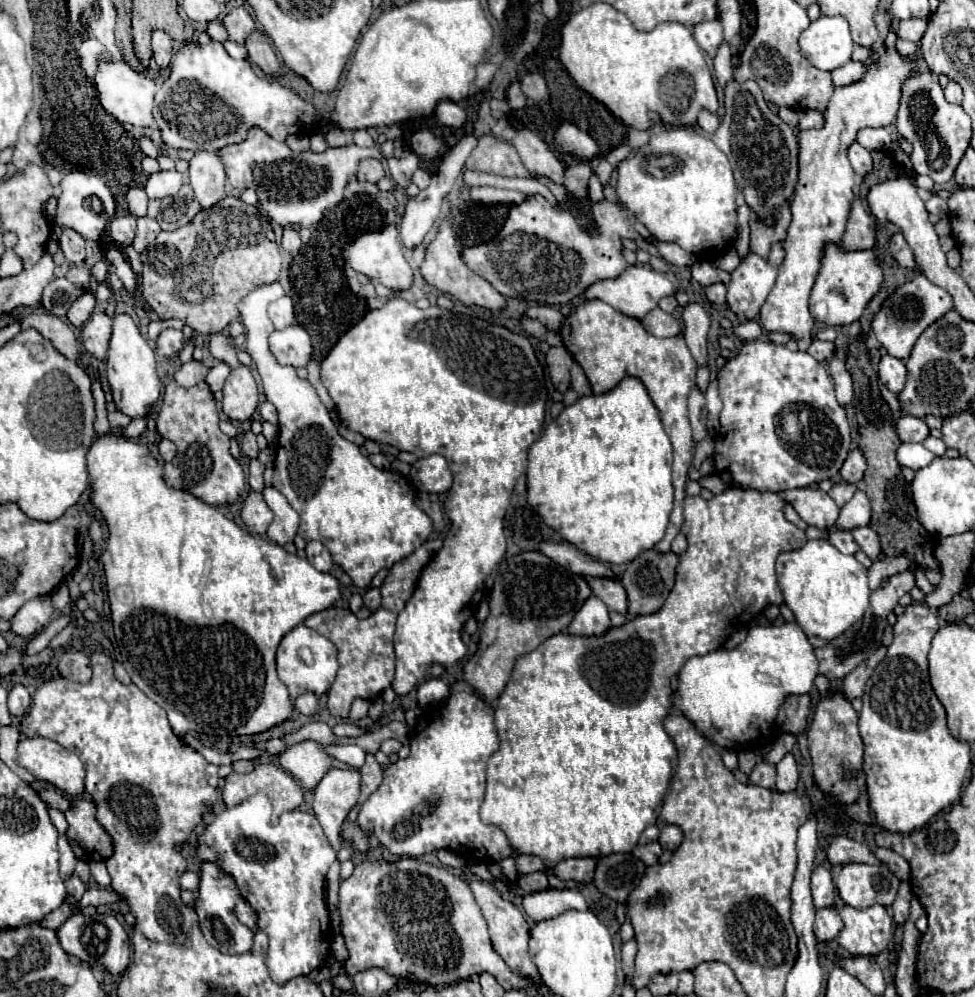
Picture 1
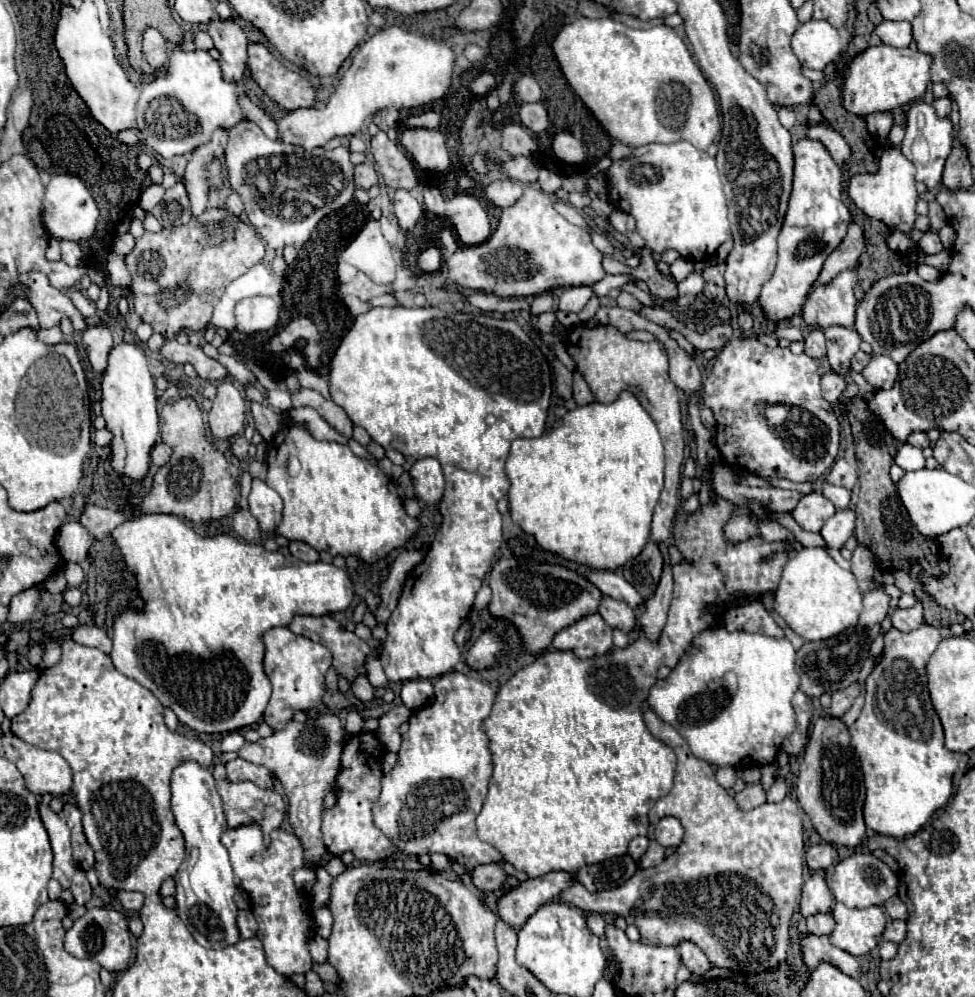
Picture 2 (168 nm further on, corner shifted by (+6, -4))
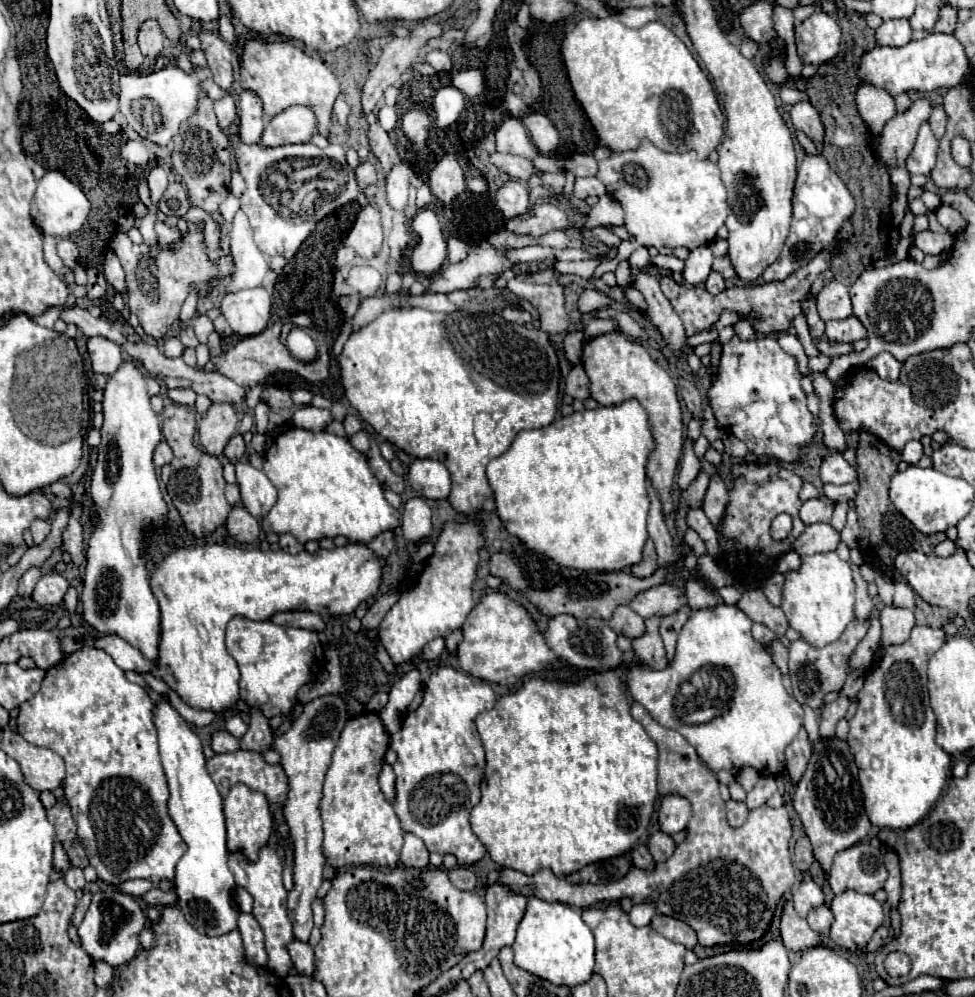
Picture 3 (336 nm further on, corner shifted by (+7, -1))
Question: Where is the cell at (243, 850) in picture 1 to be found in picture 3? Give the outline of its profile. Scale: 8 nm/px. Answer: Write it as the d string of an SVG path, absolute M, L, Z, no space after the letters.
M264 846L260 850L260 858L256 862L248 862L242 852L230 852L228 866L236 878L236 884L246 888L254 898L252 914L264 932L264 946L266 946L266 954L268 954L266 966L270 970L274 970L278 976L286 978L290 974L290 970L294 968L294 962L288 954L288 944L294 940L294 932L292 932L292 922L288 918L288 908L286 908L288 892L282 886L282 860L280 860L278 852L272 846Z

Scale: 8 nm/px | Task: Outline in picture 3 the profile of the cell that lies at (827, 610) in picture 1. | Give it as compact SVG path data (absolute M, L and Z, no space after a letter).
M836 552L800 556L802 564L798 570L784 572L782 586L782 604L790 626L800 632L816 648L836 642L846 626L854 618L854 580L850 564L840 560Z

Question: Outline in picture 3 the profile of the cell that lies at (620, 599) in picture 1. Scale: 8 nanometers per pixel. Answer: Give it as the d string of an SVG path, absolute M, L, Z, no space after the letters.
M618 606L612 618L608 620L608 626L616 634L624 634L626 638L636 638L640 636L640 632L644 632L644 618L632 612L628 606Z

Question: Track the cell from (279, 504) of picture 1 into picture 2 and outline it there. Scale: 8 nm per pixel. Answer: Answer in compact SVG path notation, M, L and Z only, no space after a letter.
M253 479L253 487L249 493L249 511L259 521L259 527L267 533L273 533L281 523L283 501L275 489L271 489L265 481Z

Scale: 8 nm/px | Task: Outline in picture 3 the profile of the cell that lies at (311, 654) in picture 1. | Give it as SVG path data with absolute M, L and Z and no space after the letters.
M232 618L226 628L226 646L240 668L240 694L250 708L258 708L266 718L290 714L298 702L298 690L312 682L324 666L324 650L318 634L302 628L284 628L270 620L254 622Z

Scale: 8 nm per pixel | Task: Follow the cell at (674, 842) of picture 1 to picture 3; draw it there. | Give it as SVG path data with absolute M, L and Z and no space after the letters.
M666 796L658 810L660 830L668 836L686 828L690 820L690 804L682 796Z

